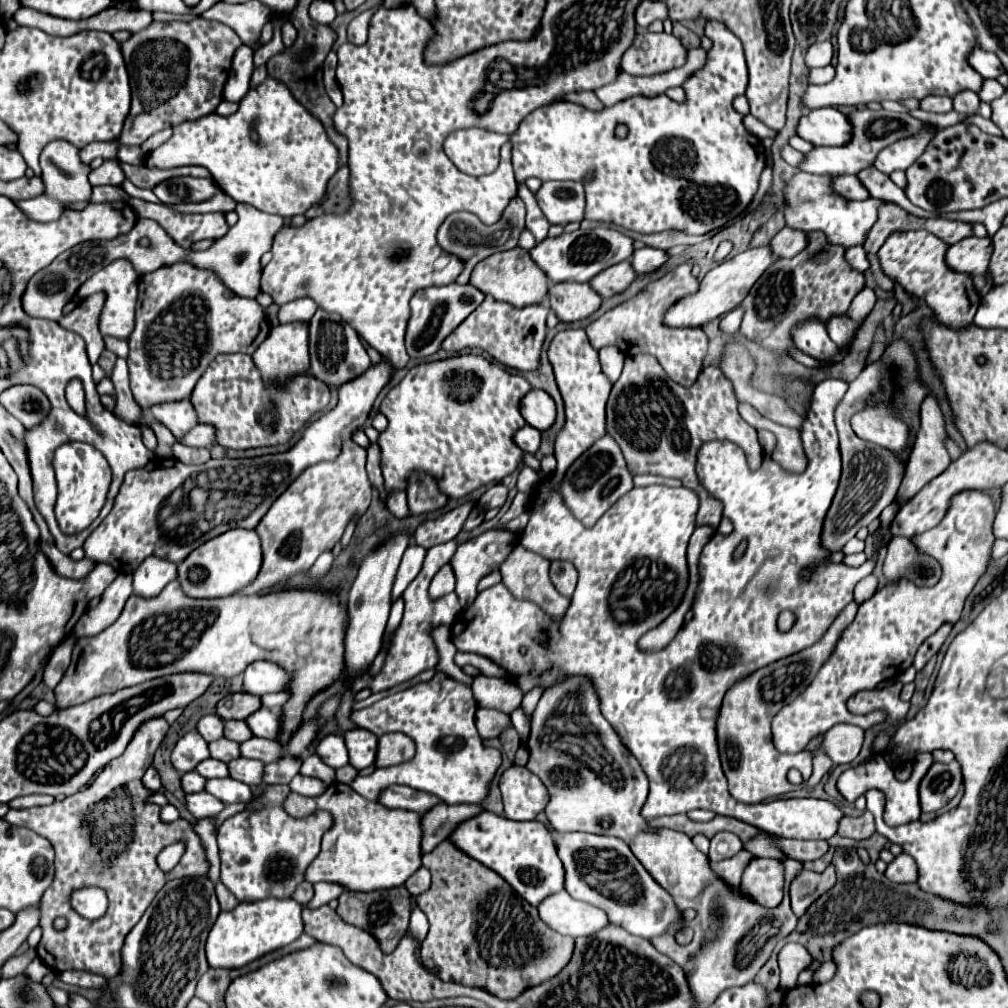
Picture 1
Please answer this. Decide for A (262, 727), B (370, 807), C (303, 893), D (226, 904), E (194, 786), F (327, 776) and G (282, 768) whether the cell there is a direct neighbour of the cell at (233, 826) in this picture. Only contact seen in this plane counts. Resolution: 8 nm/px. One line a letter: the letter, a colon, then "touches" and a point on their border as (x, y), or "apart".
A: apart
B: touches (306, 816)
C: touches (296, 886)
D: touches (229, 890)
E: apart
F: apart
G: touches (275, 784)

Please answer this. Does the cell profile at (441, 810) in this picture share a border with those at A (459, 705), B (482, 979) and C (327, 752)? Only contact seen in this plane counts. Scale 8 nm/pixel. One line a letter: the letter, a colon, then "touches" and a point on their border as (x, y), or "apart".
A: touches (458, 803)
B: touches (435, 847)
C: apart

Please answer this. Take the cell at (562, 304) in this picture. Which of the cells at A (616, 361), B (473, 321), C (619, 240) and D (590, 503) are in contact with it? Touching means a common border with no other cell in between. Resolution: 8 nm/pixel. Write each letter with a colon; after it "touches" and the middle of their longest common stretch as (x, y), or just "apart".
A: apart
B: touches (549, 305)
C: touches (569, 280)
D: apart

